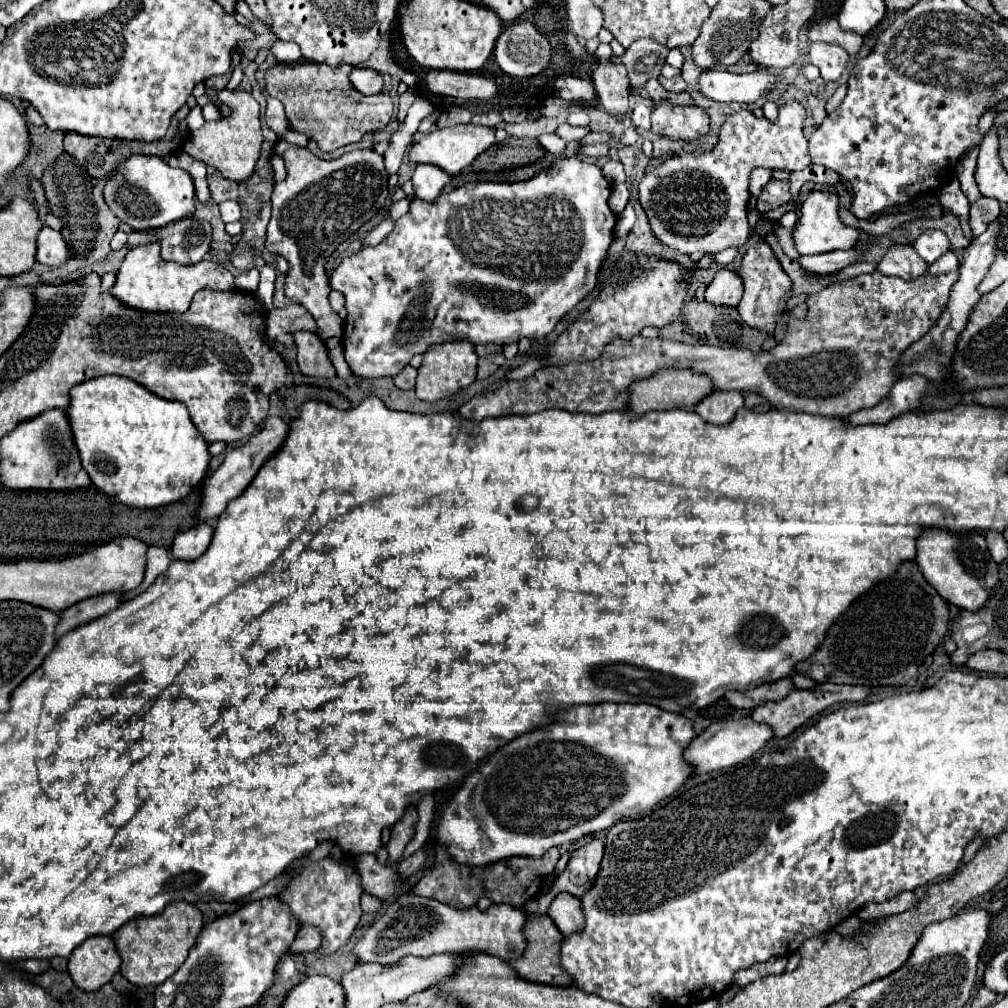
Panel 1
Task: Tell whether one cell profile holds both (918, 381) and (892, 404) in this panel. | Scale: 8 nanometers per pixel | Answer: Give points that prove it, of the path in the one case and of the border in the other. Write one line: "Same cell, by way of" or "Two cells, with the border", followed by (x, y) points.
Same cell, by way of (899, 396)

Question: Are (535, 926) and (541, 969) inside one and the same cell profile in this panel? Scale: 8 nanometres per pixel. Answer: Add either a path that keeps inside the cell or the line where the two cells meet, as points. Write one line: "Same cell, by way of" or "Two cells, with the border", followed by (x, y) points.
Same cell, by way of (537, 948)

